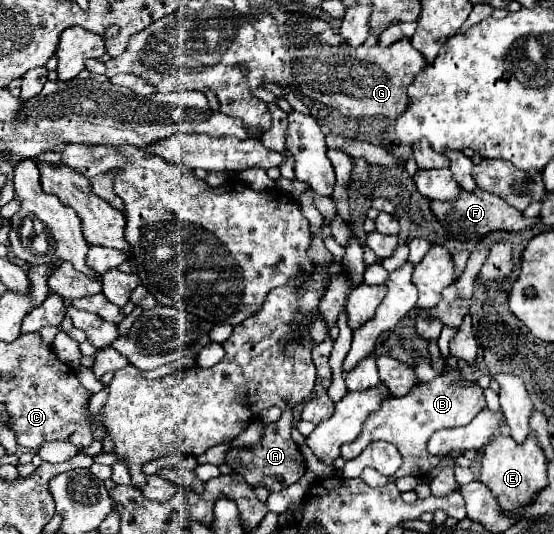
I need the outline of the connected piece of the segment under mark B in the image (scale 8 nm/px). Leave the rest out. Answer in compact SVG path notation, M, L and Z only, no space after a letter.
M446 370L444 374L436 376L430 384L416 384L406 396L400 396L400 398L390 396L390 398L382 400L380 408L366 418L360 436L354 442L342 446L342 458L344 460L352 460L354 456L360 456L362 450L370 442L374 442L374 440L388 440L388 442L392 442L398 448L398 452L404 458L404 464L400 466L400 470L394 476L382 476L374 468L364 468L360 478L368 486L372 486L372 488L374 486L384 486L388 482L394 482L400 476L416 476L416 478L428 476L428 472L434 470L440 464L440 460L442 460L442 456L434 456L434 454L430 454L426 450L426 442L430 440L430 436L436 430L440 430L440 428L466 426L468 422L472 422L472 418L480 410L486 408L484 390L478 384L464 386L458 380L464 380L458 370Z

